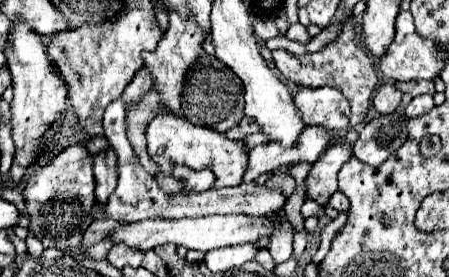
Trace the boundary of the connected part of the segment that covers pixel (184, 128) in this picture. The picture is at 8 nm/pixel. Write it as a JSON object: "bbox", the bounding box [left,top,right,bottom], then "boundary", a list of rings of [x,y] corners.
{"bbox":[146,111,248,187],"boundary":[[[160,111],[148,125],[146,129],[146,139],[148,139],[148,153],[152,159],[158,159],[162,165],[164,173],[170,173],[172,165],[186,165],[190,169],[204,169],[210,167],[216,175],[216,187],[226,187],[226,185],[238,185],[242,181],[242,175],[246,171],[248,155],[242,149],[242,141],[230,141],[222,133],[194,125],[190,123],[184,115],[176,115],[172,111]]]}

